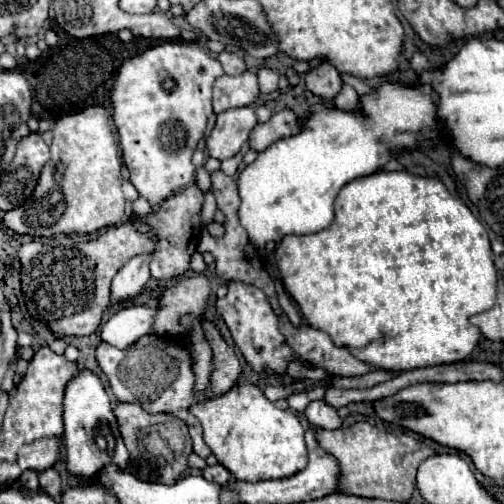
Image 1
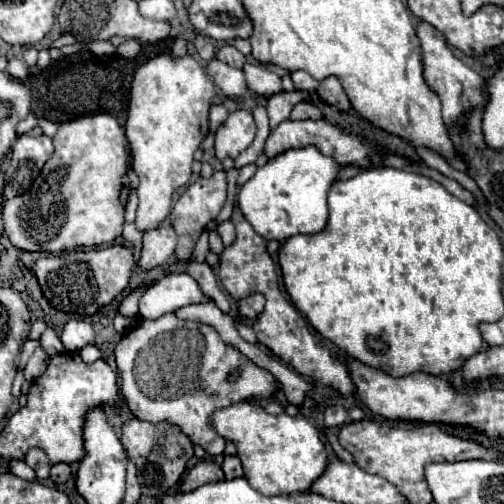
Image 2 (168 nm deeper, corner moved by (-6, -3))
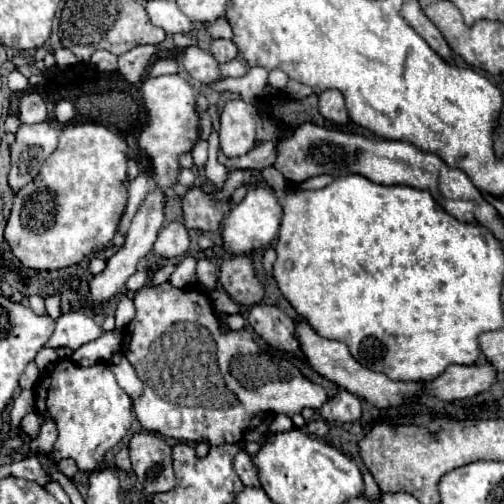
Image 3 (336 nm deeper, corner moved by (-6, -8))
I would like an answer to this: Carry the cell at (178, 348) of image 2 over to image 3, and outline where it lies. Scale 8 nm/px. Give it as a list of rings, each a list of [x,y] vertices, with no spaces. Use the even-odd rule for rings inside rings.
[[[167,282],[157,288],[145,284],[133,302],[137,316],[123,330],[123,354],[143,382],[143,394],[133,400],[133,412],[145,430],[179,442],[197,444],[203,440],[209,446],[223,446],[239,442],[257,412],[293,416],[303,408],[317,410],[325,404],[325,388],[309,382],[289,358],[271,356],[247,330],[223,334],[205,292],[173,288]]]

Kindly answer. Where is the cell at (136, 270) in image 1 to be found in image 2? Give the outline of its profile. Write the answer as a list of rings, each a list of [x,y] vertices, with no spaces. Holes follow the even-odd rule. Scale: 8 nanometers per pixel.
[[[161,225],[153,231],[143,233],[143,251],[139,259],[139,267],[153,269],[169,261],[169,257],[175,253],[177,245],[177,233],[171,225]]]

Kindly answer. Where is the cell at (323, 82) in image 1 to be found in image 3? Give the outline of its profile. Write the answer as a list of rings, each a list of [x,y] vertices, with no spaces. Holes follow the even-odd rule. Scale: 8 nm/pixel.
[[[325,90],[319,94],[319,112],[335,122],[335,124],[347,124],[349,116],[345,110],[345,100],[339,90]]]

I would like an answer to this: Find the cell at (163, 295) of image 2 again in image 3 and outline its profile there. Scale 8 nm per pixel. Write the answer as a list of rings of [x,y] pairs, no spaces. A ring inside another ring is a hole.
[[[123,296],[119,300],[119,306],[117,306],[117,312],[115,312],[115,320],[117,320],[117,328],[119,330],[125,330],[125,326],[135,318],[135,304],[131,298]]]

